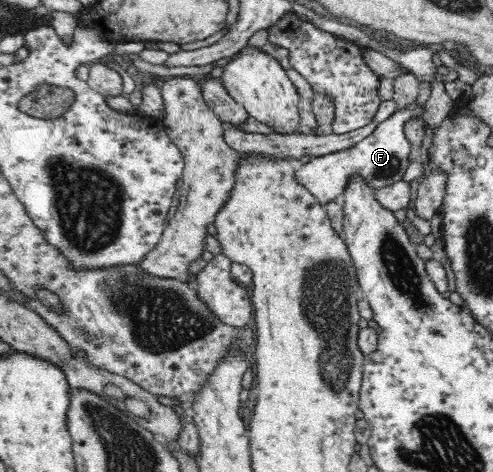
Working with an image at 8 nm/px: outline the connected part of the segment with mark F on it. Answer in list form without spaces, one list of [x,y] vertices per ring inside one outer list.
[[[416,101],[406,108],[398,109],[390,118],[380,123],[370,137],[366,137],[352,149],[330,153],[324,157],[314,157],[305,165],[298,164],[296,180],[321,204],[327,204],[332,199],[342,196],[353,174],[362,176],[366,184],[374,190],[401,181],[406,175],[409,163],[412,162],[410,153],[414,149],[404,134],[404,127],[410,121],[424,119],[424,112],[426,112],[425,103],[418,104]]]

